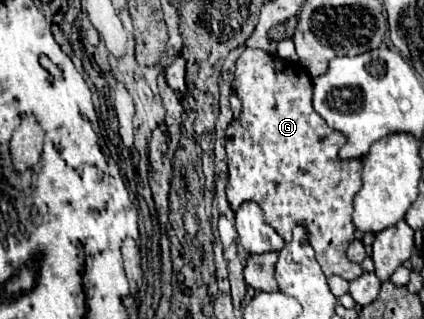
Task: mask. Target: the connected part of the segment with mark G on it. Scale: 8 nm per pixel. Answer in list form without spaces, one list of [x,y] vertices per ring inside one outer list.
[[[246,48],[242,52],[242,56],[238,58],[236,62],[236,76],[234,76],[234,88],[242,100],[242,112],[240,116],[228,124],[228,130],[226,130],[226,152],[228,152],[228,186],[226,186],[226,194],[228,194],[228,202],[232,206],[232,210],[238,210],[244,202],[256,202],[264,214],[264,222],[268,222],[268,226],[272,226],[286,242],[292,238],[292,228],[296,222],[302,222],[308,232],[310,232],[310,244],[314,246],[316,250],[316,258],[324,270],[326,276],[342,276],[344,280],[354,280],[358,276],[364,274],[362,266],[360,264],[354,264],[348,260],[346,256],[346,250],[350,246],[350,242],[354,240],[354,222],[352,222],[352,198],[358,194],[360,190],[360,170],[362,170],[362,162],[364,158],[352,158],[352,160],[340,160],[338,158],[338,150],[344,146],[346,138],[344,134],[340,134],[338,130],[332,130],[312,108],[312,78],[310,74],[304,70],[304,66],[300,66],[298,62],[288,62],[288,60],[282,60],[278,58],[276,54],[270,54],[266,50],[260,50],[260,48]]]

